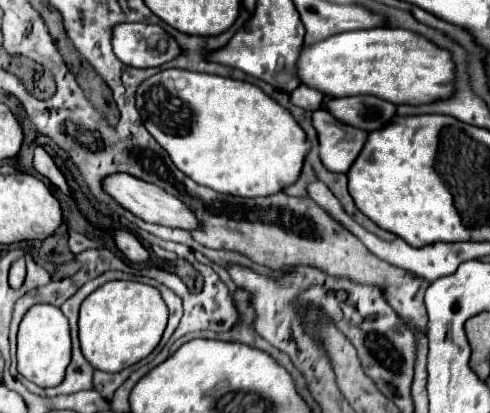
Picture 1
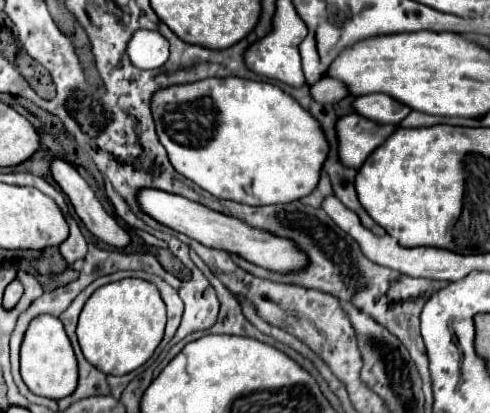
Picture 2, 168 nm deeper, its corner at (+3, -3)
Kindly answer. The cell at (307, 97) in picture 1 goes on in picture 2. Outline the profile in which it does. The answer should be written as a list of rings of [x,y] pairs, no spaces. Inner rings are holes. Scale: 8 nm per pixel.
[[[327,76],[321,78],[321,82],[315,82],[313,86],[309,86],[309,92],[311,92],[311,98],[321,104],[335,104],[347,94],[345,86],[339,80],[333,80]]]

